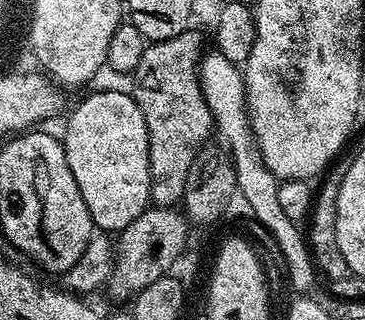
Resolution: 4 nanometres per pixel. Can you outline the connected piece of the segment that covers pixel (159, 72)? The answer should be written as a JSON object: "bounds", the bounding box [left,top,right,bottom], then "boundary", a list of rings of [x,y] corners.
{"bounds":[130,28,214,207],"boundary":[[[195,28],[174,35],[174,39],[145,44],[142,63],[134,74],[136,82],[130,86],[132,98],[146,119],[148,154],[150,155],[150,201],[156,207],[172,207],[184,196],[186,175],[194,155],[209,144],[214,126],[210,109],[200,90],[199,67],[202,56],[200,37]]]}

